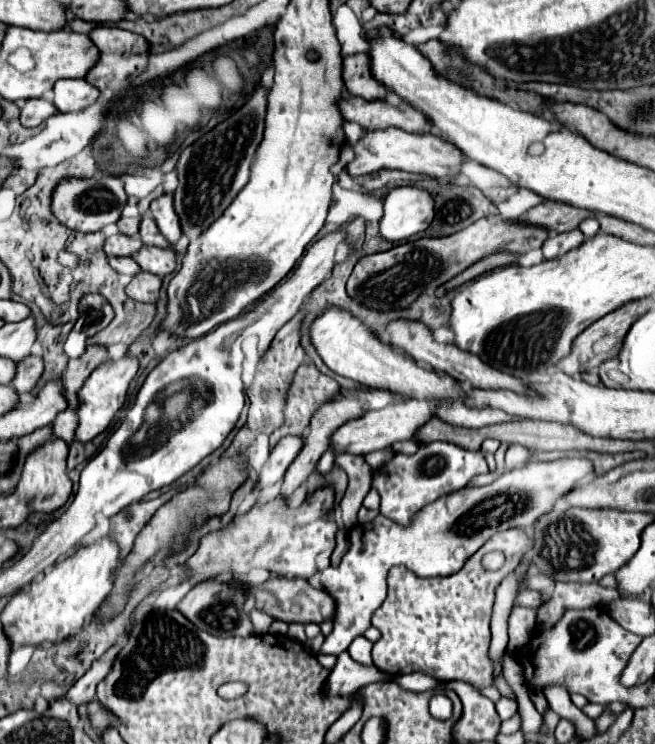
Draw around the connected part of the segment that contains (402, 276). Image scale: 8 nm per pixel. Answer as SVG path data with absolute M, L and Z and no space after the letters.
M480 218L452 236L420 238L416 242L406 242L392 250L360 258L348 280L348 294L362 306L378 312L404 310L426 290L426 286L430 286L430 292L436 290L458 276L458 272L464 272L466 266L482 260L482 256L490 256L494 252L514 252L514 256L522 256L540 248L546 238L546 228L526 228L526 224L514 224L512 220L492 222L490 218Z

